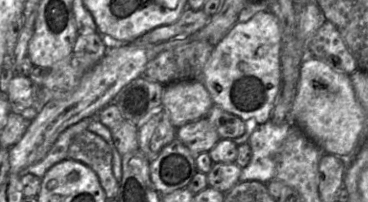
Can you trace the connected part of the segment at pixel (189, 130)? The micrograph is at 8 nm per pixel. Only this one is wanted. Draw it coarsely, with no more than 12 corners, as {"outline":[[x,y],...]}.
{"outline":[[206,117],[177,128],[176,138],[194,154],[220,140]]}

